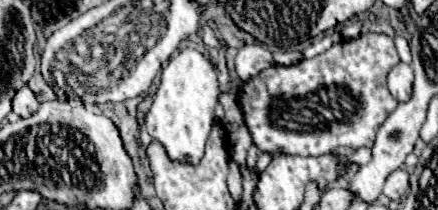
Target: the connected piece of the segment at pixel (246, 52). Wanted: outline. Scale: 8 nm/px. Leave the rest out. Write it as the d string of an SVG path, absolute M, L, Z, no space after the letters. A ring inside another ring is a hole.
M259 44L243 46L235 56L235 68L243 82L257 76L257 72L261 72L263 68L269 68L269 64L273 64L271 52Z

